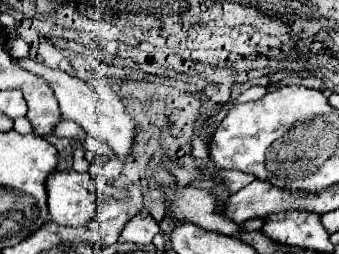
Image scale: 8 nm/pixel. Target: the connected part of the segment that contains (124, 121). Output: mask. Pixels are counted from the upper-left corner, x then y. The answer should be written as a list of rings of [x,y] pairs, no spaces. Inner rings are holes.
[[[20,59],[18,65],[38,77],[44,77],[44,81],[52,87],[60,103],[60,111],[66,119],[76,121],[88,135],[106,141],[118,157],[128,157],[128,151],[132,151],[132,143],[136,141],[136,123],[132,123],[132,117],[128,115],[128,111],[124,111],[122,99],[110,87],[104,87],[104,91],[90,89],[82,79],[72,77],[60,69],[50,69],[48,65],[32,59]]]

